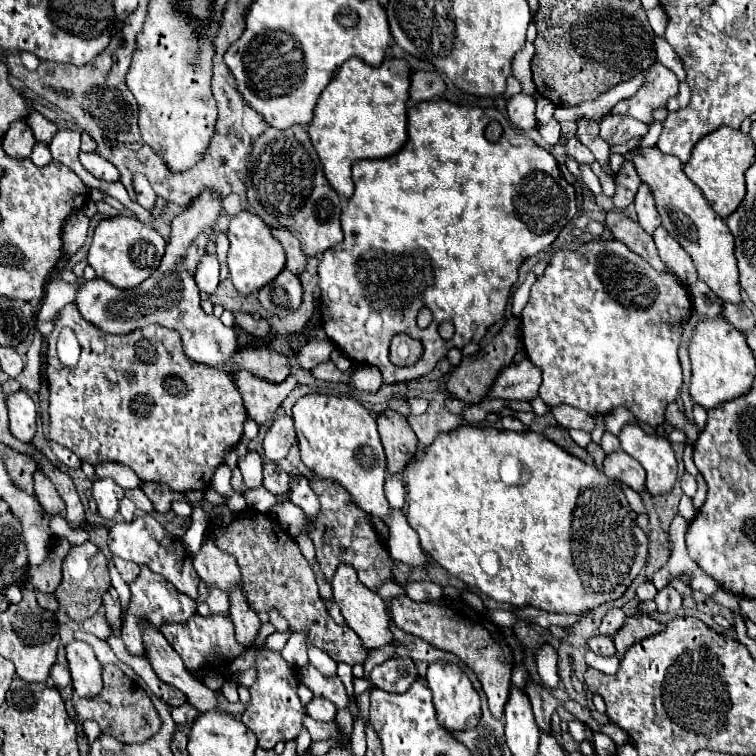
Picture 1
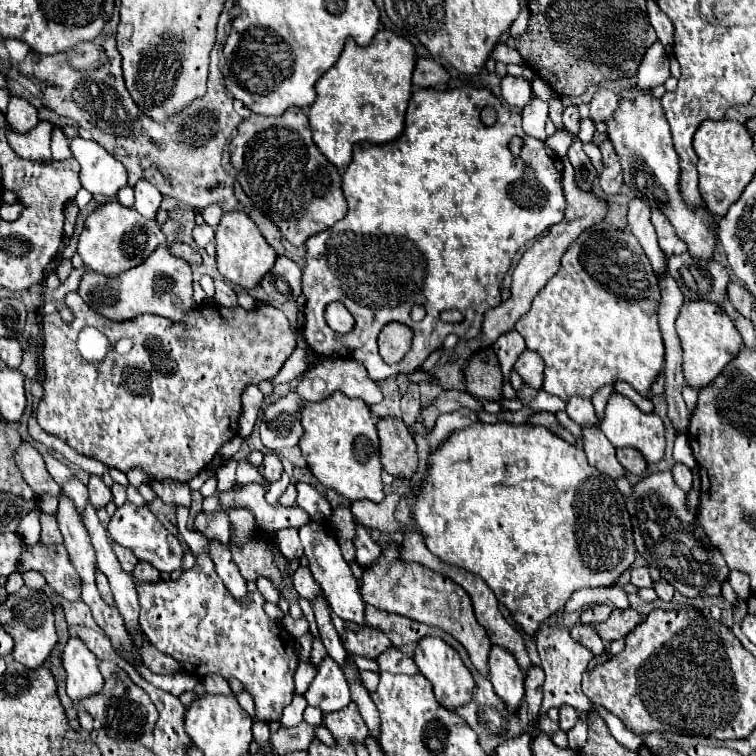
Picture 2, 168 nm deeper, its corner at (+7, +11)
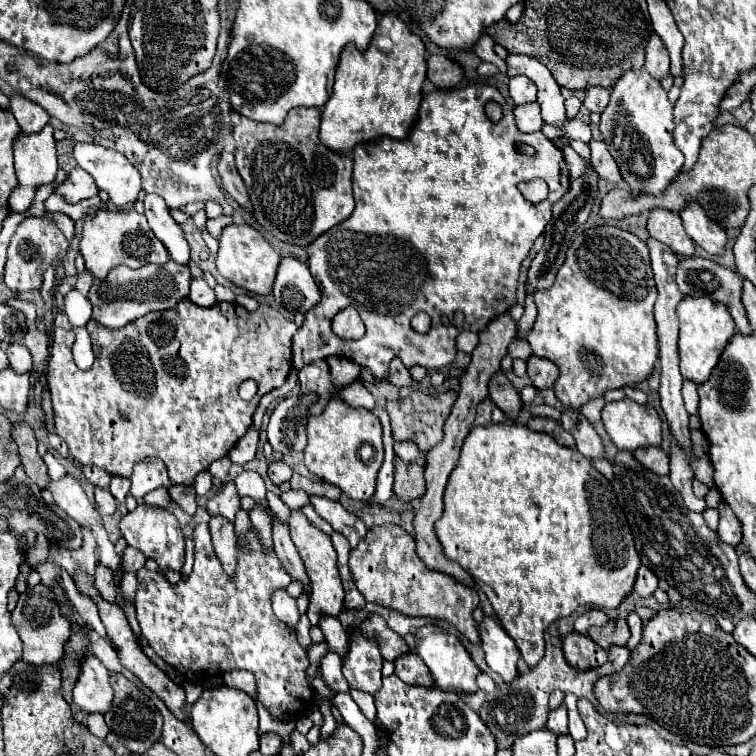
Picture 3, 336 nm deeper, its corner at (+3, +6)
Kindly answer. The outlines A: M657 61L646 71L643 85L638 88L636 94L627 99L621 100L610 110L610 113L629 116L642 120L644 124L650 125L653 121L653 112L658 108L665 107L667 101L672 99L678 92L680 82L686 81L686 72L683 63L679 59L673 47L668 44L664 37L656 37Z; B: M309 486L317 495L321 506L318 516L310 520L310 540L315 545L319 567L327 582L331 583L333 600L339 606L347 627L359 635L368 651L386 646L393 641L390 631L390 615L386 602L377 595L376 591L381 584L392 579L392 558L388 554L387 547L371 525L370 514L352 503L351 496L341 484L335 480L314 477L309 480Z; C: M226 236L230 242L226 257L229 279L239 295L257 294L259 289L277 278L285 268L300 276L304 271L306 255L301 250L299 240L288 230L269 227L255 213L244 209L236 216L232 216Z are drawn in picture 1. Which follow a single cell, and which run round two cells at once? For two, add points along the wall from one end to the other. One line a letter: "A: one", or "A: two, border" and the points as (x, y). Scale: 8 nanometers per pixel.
A: two, border (658, 62), (668, 67), (679, 82)
B: two, border (331, 582), (335, 569), (346, 563), (367, 587), (375, 591)
C: two, border (272, 228), (270, 230), (271, 234), (280, 243), (283, 250), (285, 267)

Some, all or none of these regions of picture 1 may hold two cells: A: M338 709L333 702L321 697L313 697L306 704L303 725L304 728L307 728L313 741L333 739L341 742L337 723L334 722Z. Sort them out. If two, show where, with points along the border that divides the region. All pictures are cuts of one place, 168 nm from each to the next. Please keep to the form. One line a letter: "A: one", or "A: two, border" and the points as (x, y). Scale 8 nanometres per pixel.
A: two, border (306, 715), (310, 715), (318, 720), (333, 722)

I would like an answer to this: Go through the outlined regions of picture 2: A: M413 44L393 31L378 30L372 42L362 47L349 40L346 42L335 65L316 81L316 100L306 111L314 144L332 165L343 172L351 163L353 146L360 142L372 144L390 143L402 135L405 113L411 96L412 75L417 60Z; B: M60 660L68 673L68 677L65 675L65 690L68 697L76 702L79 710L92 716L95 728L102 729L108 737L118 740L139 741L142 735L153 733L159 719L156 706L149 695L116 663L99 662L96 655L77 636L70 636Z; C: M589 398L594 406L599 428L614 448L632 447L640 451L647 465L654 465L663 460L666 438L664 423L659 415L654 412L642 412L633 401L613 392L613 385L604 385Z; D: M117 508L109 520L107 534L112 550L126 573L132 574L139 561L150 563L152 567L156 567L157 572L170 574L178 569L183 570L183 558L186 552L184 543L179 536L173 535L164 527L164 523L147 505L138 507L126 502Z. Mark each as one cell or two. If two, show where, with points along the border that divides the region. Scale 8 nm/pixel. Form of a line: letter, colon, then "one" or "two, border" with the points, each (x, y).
A: one
B: two, border (99, 662), (98, 670), (103, 681), (101, 688), (98, 692), (82, 697), (76, 703)
C: two, border (612, 391), (605, 404), (600, 422)
D: two, border (111, 542), (113, 541), (125, 546), (139, 560)

